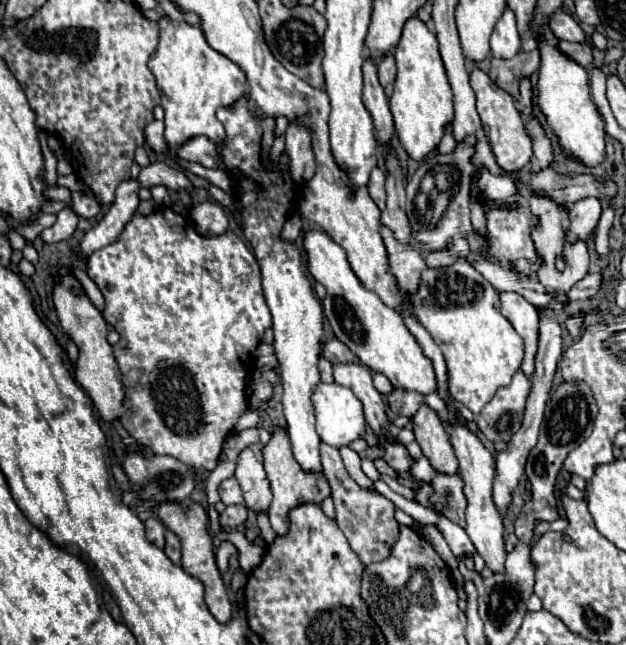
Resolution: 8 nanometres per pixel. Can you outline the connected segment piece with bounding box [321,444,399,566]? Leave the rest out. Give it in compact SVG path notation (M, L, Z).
M321 444L321 456L323 456L325 472L329 474L329 486L333 492L333 502L335 502L335 512L337 512L337 524L343 530L343 534L347 536L351 548L357 552L357 556L361 558L361 562L365 566L371 562L385 560L399 534L399 524L395 520L393 502L377 492L369 492L369 490L363 490L361 486L357 486L353 482L353 478L349 478L337 448Z

